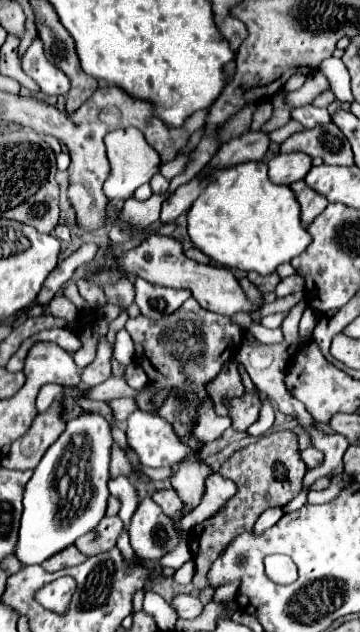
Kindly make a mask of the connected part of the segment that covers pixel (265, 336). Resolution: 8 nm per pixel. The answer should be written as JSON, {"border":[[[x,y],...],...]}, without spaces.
{"border":[[[252,320],[250,334],[262,344],[278,344],[278,342],[282,342],[282,332],[280,330],[268,330],[258,320]]]}

